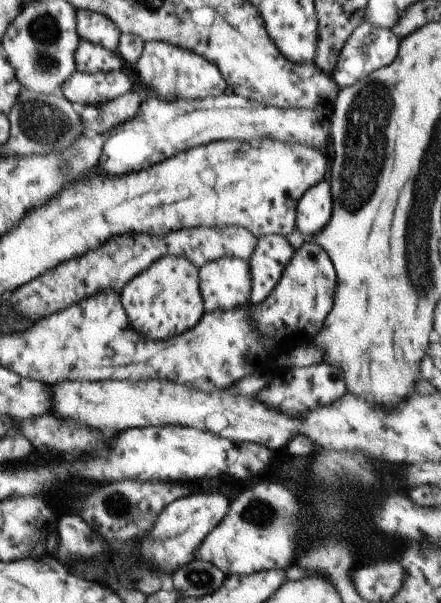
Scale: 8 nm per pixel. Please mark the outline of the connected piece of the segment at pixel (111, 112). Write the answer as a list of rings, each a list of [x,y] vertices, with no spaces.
[[[129,91],[115,100],[78,107],[78,114],[86,133],[103,134],[119,124],[125,124],[127,120],[133,120],[141,102],[143,98],[138,93]]]

